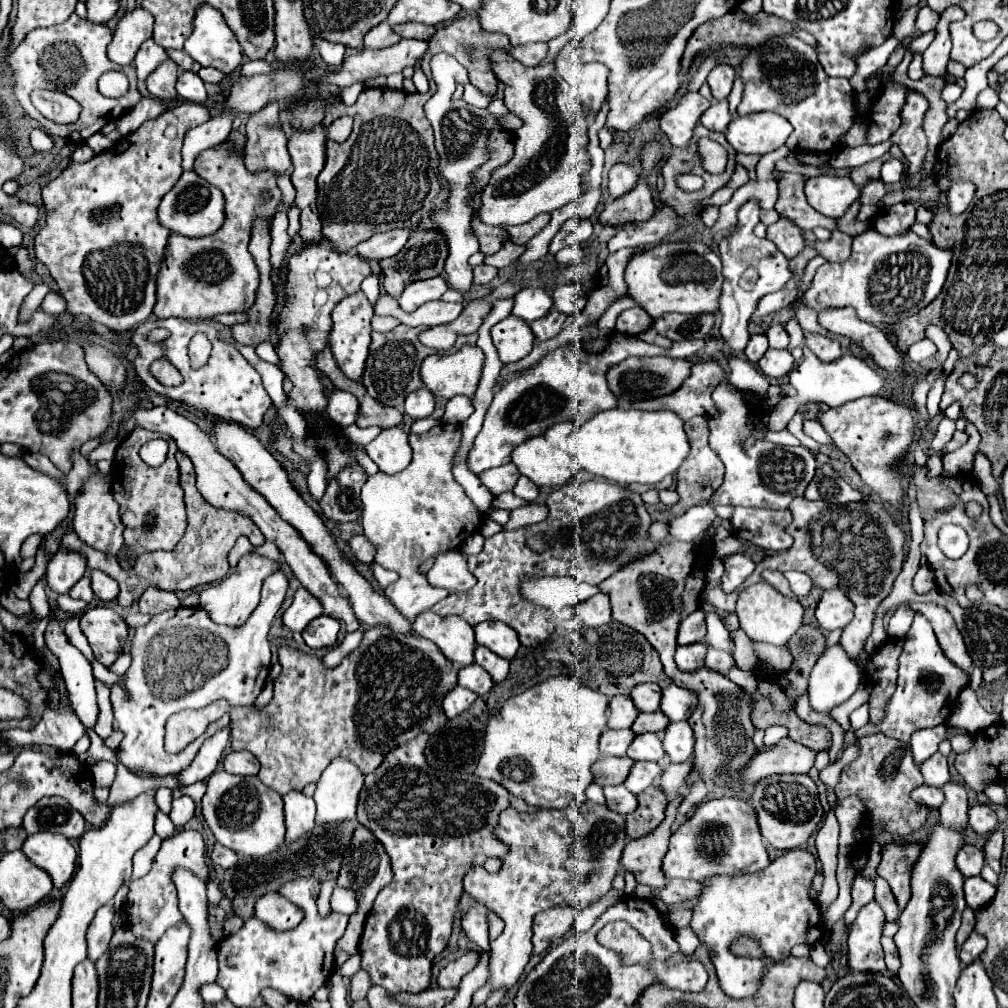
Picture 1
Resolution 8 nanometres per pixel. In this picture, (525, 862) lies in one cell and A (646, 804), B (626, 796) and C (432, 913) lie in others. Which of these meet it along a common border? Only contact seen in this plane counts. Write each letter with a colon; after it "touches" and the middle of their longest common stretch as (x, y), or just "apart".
A: touches (624, 829)
B: touches (614, 811)
C: touches (499, 838)

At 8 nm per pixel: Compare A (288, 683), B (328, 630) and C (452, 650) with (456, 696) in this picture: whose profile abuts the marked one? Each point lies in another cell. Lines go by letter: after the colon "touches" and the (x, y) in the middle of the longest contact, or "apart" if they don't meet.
A: touches (443, 700)
B: apart
C: apart

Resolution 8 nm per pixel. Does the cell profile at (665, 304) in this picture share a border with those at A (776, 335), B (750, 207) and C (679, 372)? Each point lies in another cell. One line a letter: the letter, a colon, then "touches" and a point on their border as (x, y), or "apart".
A: apart
B: touches (721, 284)
C: apart

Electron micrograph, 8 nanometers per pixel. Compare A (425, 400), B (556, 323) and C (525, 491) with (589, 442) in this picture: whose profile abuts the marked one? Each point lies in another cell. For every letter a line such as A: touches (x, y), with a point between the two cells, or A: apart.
A: apart
B: apart
C: apart

